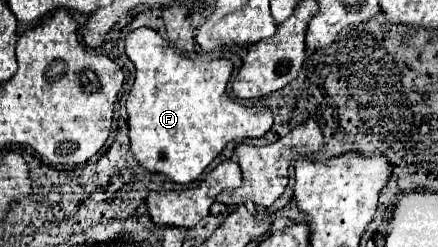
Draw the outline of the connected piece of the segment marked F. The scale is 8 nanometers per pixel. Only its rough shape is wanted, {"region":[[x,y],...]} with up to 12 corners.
{"region":[[126,38],[134,158],[176,184],[272,128],[232,102],[230,60]]}

